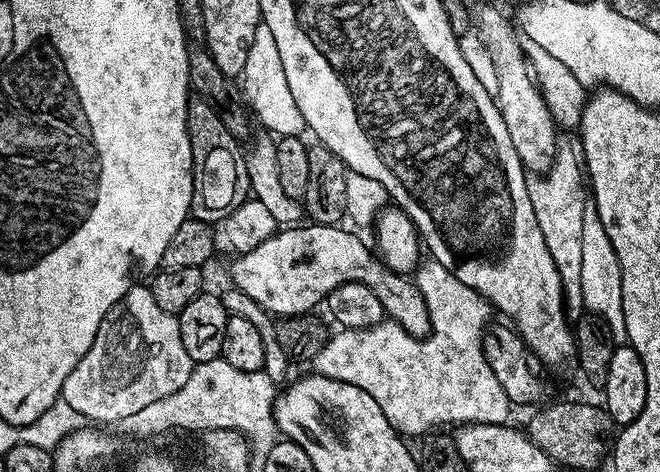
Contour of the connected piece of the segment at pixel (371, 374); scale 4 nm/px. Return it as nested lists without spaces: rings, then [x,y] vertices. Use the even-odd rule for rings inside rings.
[[[431,258],[425,259],[422,266],[417,267],[414,283],[422,290],[422,298],[426,298],[426,306],[430,310],[432,331],[427,336],[423,339],[414,337],[398,326],[398,322],[387,318],[370,328],[336,330],[310,361],[311,371],[317,376],[334,378],[338,382],[358,386],[358,390],[366,390],[366,394],[370,394],[370,398],[382,406],[382,414],[386,414],[390,426],[408,438],[423,437],[441,426],[448,426],[444,424],[508,424],[510,405],[506,390],[502,390],[498,378],[494,378],[494,370],[490,370],[486,362],[480,341],[486,327],[484,312],[491,311],[491,304],[484,296],[466,286],[466,282],[458,282],[458,278],[454,278],[446,266]]]

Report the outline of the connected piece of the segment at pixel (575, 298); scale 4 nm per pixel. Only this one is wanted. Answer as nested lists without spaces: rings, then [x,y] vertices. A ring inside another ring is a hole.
[[[561,143],[557,149],[556,171],[558,178],[532,176],[528,179],[527,192],[531,206],[538,218],[539,229],[551,250],[551,257],[558,266],[560,280],[565,291],[565,309],[569,319],[576,320],[585,311],[582,298],[582,227],[588,190],[584,170],[575,145]]]

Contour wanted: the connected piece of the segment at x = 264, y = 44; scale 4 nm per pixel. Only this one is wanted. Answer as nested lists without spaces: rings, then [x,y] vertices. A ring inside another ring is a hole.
[[[261,22],[254,30],[254,42],[250,46],[250,58],[246,58],[246,66],[242,77],[242,91],[251,111],[260,119],[261,129],[282,136],[300,136],[306,125],[302,118],[302,110],[294,102],[294,94],[290,94],[290,86],[286,82],[286,70],[282,70],[282,57],[278,54],[278,45],[274,42],[274,34],[270,34],[270,26]]]

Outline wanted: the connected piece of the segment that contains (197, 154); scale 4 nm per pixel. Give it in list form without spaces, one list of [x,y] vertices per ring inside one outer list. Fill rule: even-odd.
[[[193,95],[188,101],[188,137],[190,138],[190,150],[192,151],[192,211],[195,219],[205,222],[219,222],[229,216],[242,202],[249,199],[250,189],[248,187],[248,175],[244,165],[245,153],[242,151],[241,141],[235,140],[222,126],[222,118],[200,96]]]

